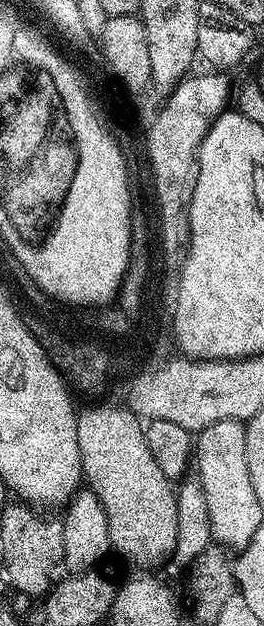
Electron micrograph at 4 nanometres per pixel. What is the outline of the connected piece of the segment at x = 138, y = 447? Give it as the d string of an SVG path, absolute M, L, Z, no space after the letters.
M100 403L76 414L78 451L83 480L106 511L111 552L136 565L132 567L164 565L175 551L178 535L177 490L154 463L141 418L127 407L96 404Z

